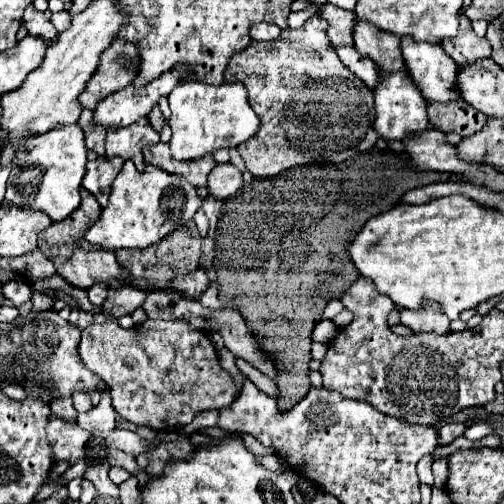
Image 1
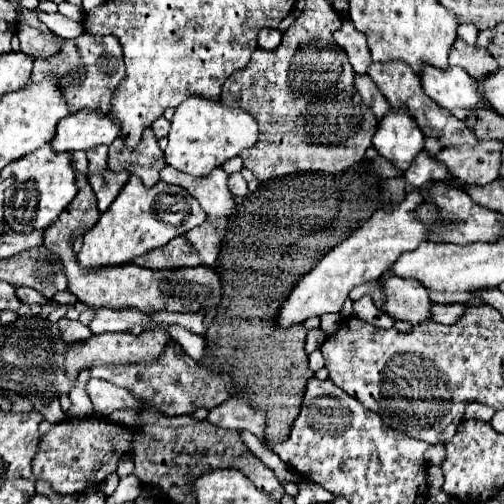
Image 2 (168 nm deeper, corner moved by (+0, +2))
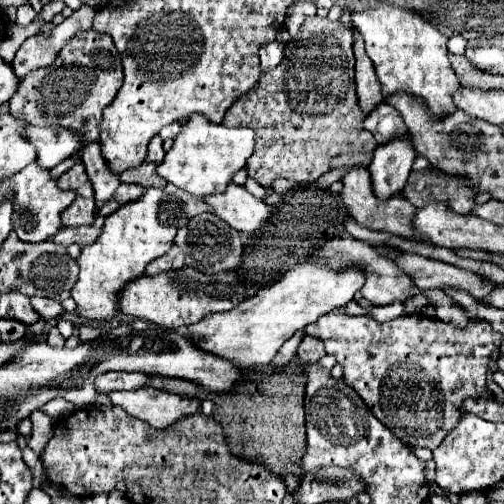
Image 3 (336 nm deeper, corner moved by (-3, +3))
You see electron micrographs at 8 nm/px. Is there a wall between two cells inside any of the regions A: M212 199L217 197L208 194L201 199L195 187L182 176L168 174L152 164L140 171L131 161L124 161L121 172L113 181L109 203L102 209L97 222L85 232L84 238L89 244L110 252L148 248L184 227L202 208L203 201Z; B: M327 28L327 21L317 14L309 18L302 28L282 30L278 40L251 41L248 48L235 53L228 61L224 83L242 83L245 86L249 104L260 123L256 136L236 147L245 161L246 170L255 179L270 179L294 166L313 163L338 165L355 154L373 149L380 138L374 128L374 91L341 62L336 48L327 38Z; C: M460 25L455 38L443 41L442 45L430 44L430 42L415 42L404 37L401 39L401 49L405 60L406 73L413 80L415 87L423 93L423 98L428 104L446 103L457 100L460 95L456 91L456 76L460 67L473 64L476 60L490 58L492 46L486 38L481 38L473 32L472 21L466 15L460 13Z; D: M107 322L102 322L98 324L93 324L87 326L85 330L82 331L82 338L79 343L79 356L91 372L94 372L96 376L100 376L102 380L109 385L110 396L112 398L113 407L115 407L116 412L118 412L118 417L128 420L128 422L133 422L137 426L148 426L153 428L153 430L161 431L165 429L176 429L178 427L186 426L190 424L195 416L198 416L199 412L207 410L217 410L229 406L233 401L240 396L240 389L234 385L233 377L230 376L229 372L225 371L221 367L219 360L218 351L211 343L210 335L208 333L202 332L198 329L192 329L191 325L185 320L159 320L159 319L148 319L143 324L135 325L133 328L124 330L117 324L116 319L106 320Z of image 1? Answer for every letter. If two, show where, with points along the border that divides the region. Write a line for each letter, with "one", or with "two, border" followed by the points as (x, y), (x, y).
A: one
B: one
C: two, border (442, 45), (443, 51), (459, 67)
D: one

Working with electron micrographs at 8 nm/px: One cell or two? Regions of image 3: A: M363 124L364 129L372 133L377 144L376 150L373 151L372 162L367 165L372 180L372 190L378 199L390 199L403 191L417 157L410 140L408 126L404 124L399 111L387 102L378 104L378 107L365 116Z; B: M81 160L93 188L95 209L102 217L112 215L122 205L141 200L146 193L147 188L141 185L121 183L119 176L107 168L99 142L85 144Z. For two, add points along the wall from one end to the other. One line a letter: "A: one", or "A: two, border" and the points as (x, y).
A: two, border (409, 139), (407, 137), (393, 138), (377, 145)
B: two, border (120, 182), (113, 195), (99, 209), (99, 212)

